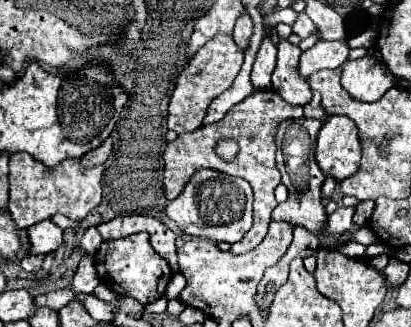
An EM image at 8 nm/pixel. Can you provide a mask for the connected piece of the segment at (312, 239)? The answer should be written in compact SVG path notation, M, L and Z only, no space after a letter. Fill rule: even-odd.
M295 227L295 231L293 231L293 243L291 243L287 255L283 257L283 263L289 263L295 257L303 257L303 259L311 257L311 255L315 257L319 249L321 249L321 245L319 245L319 241L317 241L317 237L313 233L309 233L303 227Z

